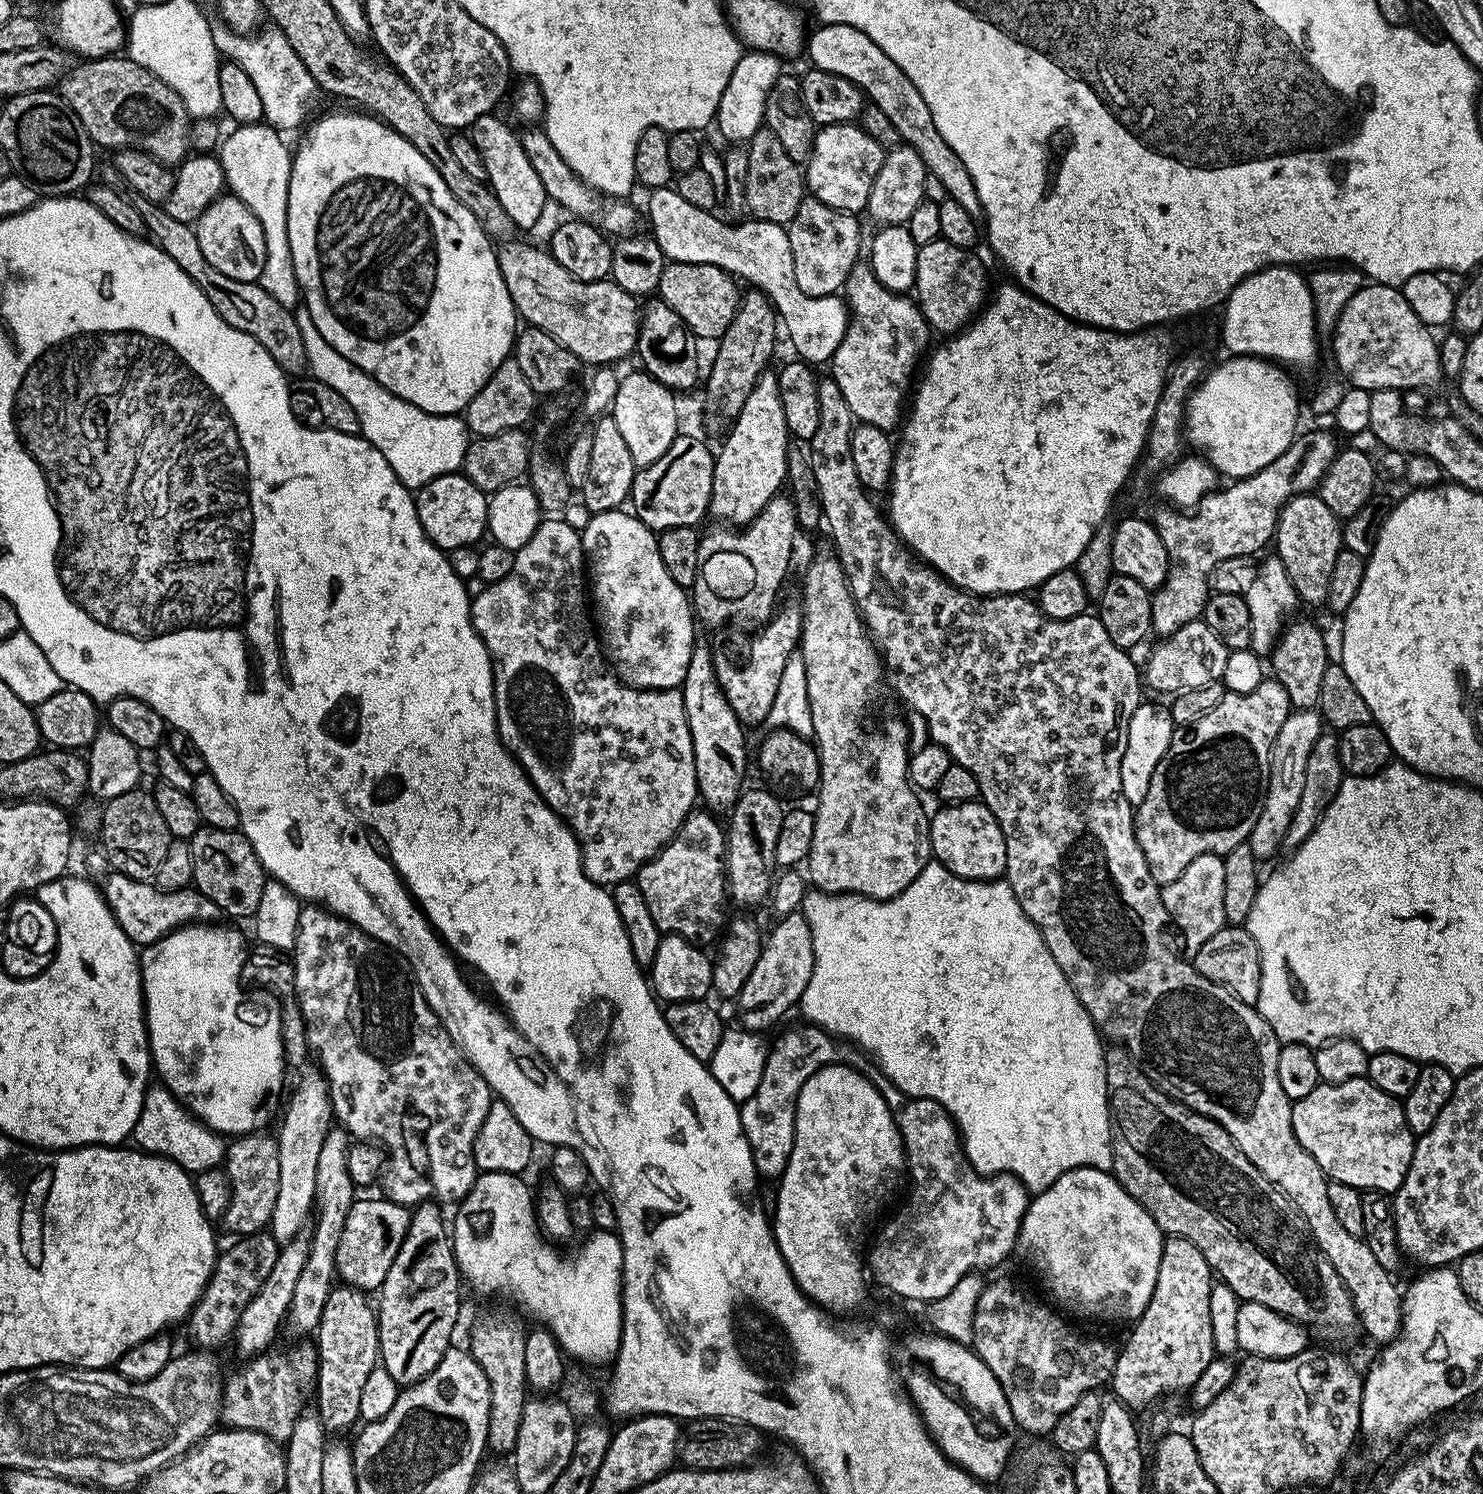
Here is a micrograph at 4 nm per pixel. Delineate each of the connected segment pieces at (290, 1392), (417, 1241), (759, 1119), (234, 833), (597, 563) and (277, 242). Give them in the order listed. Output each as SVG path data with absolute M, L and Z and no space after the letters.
M311 1343L300 1344L297 1348L290 1349L288 1353L276 1351L268 1350L263 1354L257 1355L255 1359L248 1362L245 1368L238 1369L229 1380L227 1377L223 1381L220 1420L227 1427L261 1432L262 1435L270 1437L274 1442L286 1442L294 1430L294 1422L302 1414L300 1395L307 1388L309 1391L315 1385L318 1357L316 1349Z
M421 1202L415 1205L412 1212L412 1221L408 1227L406 1238L402 1242L402 1246L398 1250L398 1258L394 1258L394 1266L390 1266L390 1274L386 1274L386 1278L382 1282L382 1286L378 1290L380 1296L380 1304L378 1303L378 1323L380 1325L380 1354L379 1363L390 1374L390 1378L394 1378L394 1382L401 1386L416 1384L422 1378L426 1378L438 1366L438 1362L442 1362L442 1358L446 1354L446 1350L453 1343L452 1331L456 1328L456 1319L460 1316L460 1288L462 1289L462 1277L460 1268L456 1264L456 1255L452 1249L452 1237L450 1235L449 1221L444 1221L445 1209L436 1202Z
M804 1027L808 1028L792 1028L782 1033L776 1044L774 1040L768 1050L766 1070L762 1070L762 1082L758 1082L758 1090L754 1090L754 1094L750 1094L750 1098L739 1105L742 1130L746 1134L746 1142L750 1142L754 1166L761 1177L778 1178L786 1170L796 1133L796 1099L806 1078L814 1075L819 1068L837 1061L851 1061L853 1065L860 1066L866 1060L865 1053L854 1051L851 1043L838 1042L837 1037L822 1028Z
M201 826L190 841L193 858L192 884L210 902L220 907L227 916L255 917L258 902L262 902L262 890L266 883L266 873L254 846L239 830L218 830Z
M628 510L598 512L587 518L588 525L582 528L582 539L586 576L590 581L590 600L598 621L602 648L614 665L615 675L629 688L680 688L698 640L697 625L694 623L689 593L674 582L663 565L657 533Z
M267 122L241 124L223 137L218 148L218 159L224 171L226 188L241 200L262 224L262 238L266 238L266 266L262 266L259 283L282 306L297 307L301 299L300 287L296 285L294 266L290 258L288 237L288 191L292 173L293 153L284 145L285 138Z

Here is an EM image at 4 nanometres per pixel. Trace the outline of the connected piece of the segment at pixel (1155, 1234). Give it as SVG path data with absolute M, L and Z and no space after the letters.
M1075 1168L1066 1174L1062 1174L1062 1178L1053 1182L1045 1192L1035 1193L1029 1199L1028 1209L1020 1227L1020 1236L1016 1239L1016 1248L1036 1267L1036 1272L1040 1275L1045 1290L1052 1292L1053 1298L1061 1304L1061 1306L1059 1305L1061 1309L1069 1308L1076 1316L1101 1316L1104 1320L1135 1322L1146 1310L1146 1306L1152 1297L1154 1282L1158 1282L1158 1266L1162 1258L1162 1246L1165 1239L1165 1233L1161 1232L1160 1227L1154 1222L1154 1218L1150 1218L1147 1210L1137 1200L1130 1198L1130 1194L1126 1194L1124 1187L1118 1183L1111 1172L1103 1172L1097 1168Z

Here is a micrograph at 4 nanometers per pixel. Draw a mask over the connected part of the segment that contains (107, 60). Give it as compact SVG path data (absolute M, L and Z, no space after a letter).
M113 54L99 58L88 58L73 67L65 74L63 80L58 85L58 95L68 103L70 110L78 114L82 126L90 134L93 145L101 149L112 148L137 148L154 158L158 158L169 166L179 165L190 152L190 117L182 98L162 82L150 70L143 68L138 62L129 60L127 55Z

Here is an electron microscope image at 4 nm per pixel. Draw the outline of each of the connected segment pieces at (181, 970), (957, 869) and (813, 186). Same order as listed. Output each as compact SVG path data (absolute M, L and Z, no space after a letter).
M193 922L185 924L183 928L175 928L173 932L167 932L161 940L155 944L149 944L139 953L140 980L144 984L144 1011L148 1025L148 1050L152 1053L152 1066L159 1083L169 1088L175 1094L177 1100L196 1117L201 1120L213 1132L223 1134L228 1138L244 1136L248 1132L255 1132L261 1127L264 1120L264 1112L260 1107L264 1099L271 1094L272 1088L280 1088L284 1084L284 1047L282 1046L282 1022L280 1021L280 1002L272 998L269 1004L251 1004L244 1000L245 985L240 979L244 963L248 961L250 945L244 941L244 936L236 928L227 928L224 922Z
M982 802L971 804L949 804L941 807L937 816L931 817L928 825L933 857L963 880L999 880L1006 872L1006 842L1000 824L994 814Z
M859 123L825 124L814 138L814 150L806 165L806 188L826 206L860 214L868 207L870 186L884 161L885 148L878 146Z

